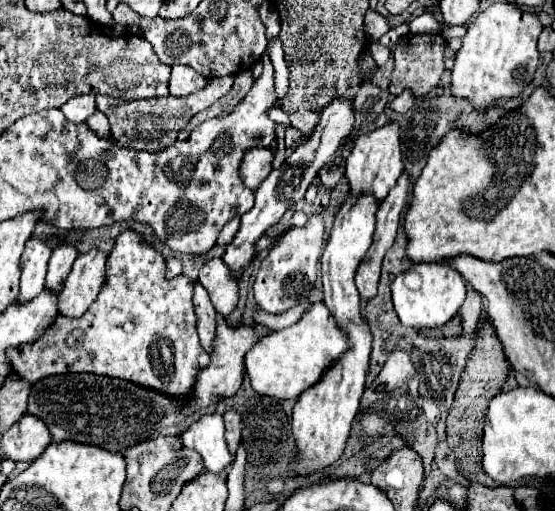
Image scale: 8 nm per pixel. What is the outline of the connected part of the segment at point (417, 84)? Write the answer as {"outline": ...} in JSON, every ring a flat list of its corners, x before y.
{"outline":[[407,34,403,36,395,46,395,70,391,76,391,94,399,96,403,90,411,90,413,98,423,98,435,88,441,80,441,74,445,72,443,64,443,48,445,38,441,34]]}

